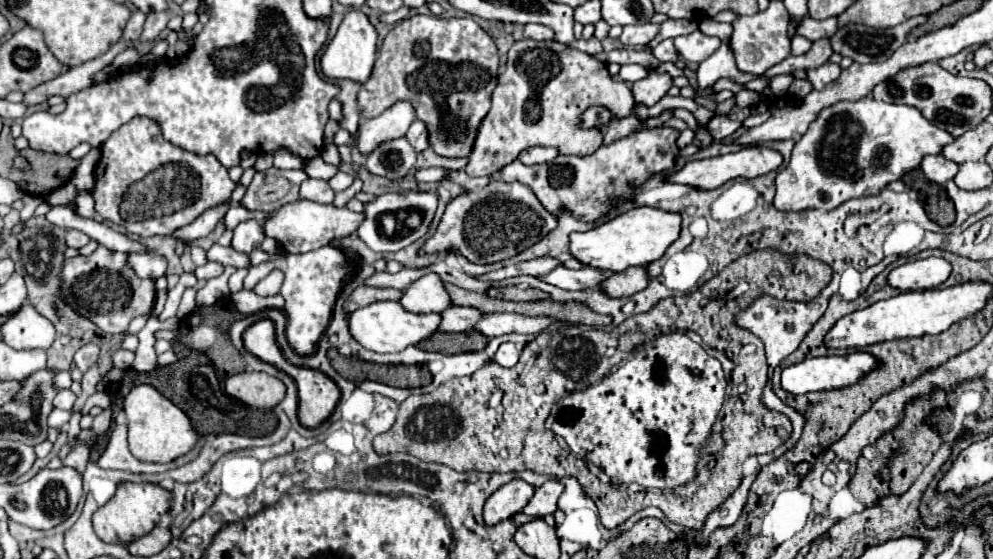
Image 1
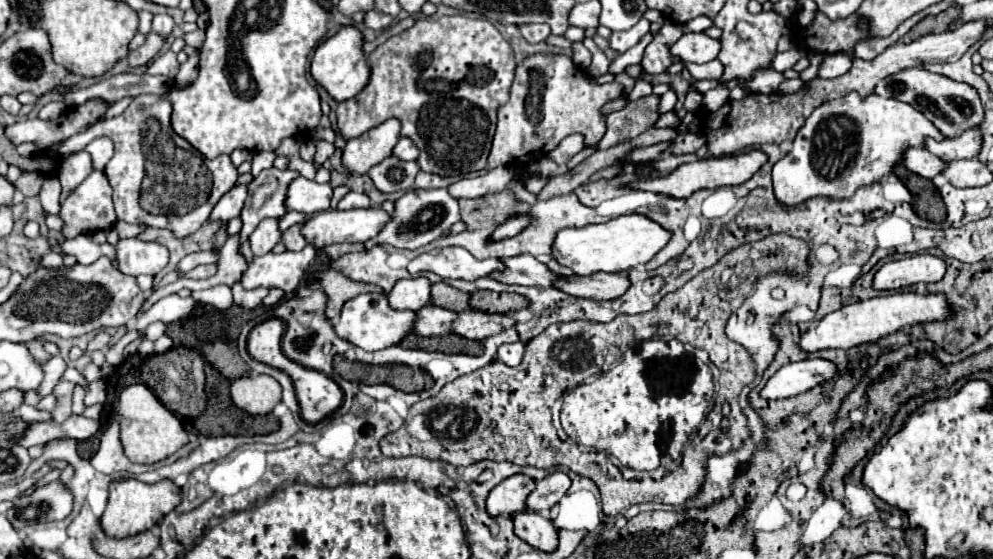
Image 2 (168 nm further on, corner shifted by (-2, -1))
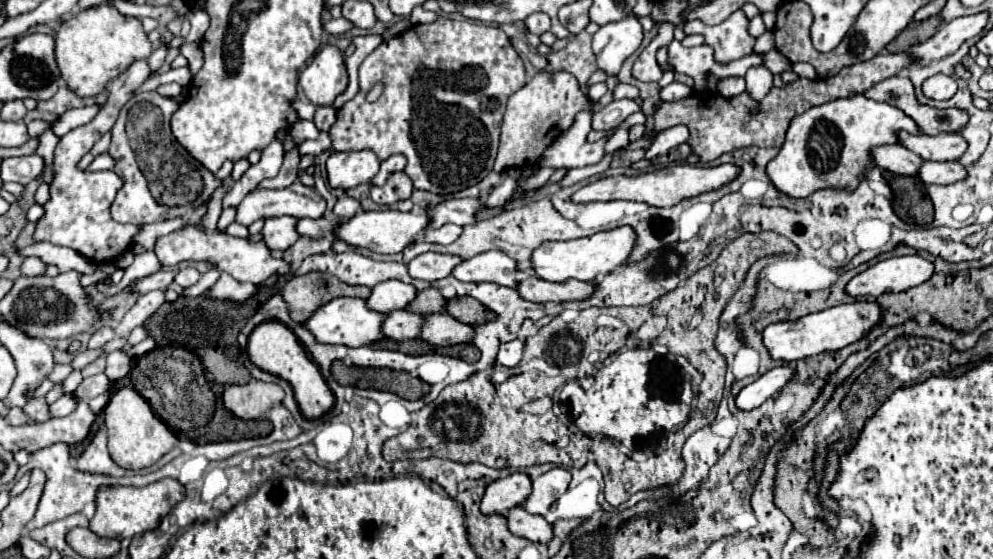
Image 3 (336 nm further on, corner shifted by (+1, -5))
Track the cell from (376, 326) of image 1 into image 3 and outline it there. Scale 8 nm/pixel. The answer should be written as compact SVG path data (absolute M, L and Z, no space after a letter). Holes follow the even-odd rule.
M333 298L331 302L327 302L319 310L315 310L315 314L311 314L311 318L307 318L307 322L303 322L303 326L321 344L343 344L349 348L359 348L359 346L367 346L367 344L383 338L383 334L381 334L383 318L385 318L383 314L369 310L365 306L365 300L361 300L361 298Z

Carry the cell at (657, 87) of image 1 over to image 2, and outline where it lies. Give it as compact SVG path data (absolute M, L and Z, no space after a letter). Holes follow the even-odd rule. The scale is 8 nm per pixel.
M638 80L634 90L628 94L628 100L638 100L642 96L650 96L652 94L652 84L646 82L646 80Z

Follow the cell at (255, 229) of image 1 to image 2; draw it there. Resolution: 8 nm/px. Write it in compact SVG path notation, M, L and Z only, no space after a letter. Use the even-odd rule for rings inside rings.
M264 218L250 234L250 248L254 256L262 256L262 254L268 254L280 240L282 240L282 232L278 230L278 220Z

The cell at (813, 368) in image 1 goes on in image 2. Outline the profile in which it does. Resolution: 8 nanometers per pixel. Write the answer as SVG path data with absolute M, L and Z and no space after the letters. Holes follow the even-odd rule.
M808 358L802 362L792 362L782 366L762 388L762 398L790 398L812 390L816 384L824 384L838 372L834 362L824 358Z

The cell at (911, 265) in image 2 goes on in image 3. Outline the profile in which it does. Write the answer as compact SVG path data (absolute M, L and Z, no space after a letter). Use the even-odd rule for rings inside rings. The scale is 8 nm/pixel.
M893 256L853 276L845 286L845 292L853 298L881 296L885 292L903 292L929 280L931 274L933 264L921 256Z

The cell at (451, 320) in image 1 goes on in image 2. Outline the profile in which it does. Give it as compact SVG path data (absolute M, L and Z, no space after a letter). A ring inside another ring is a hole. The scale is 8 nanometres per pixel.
M426 306L418 310L414 332L420 336L444 336L450 334L450 326L458 314L454 310L442 310L440 306Z

